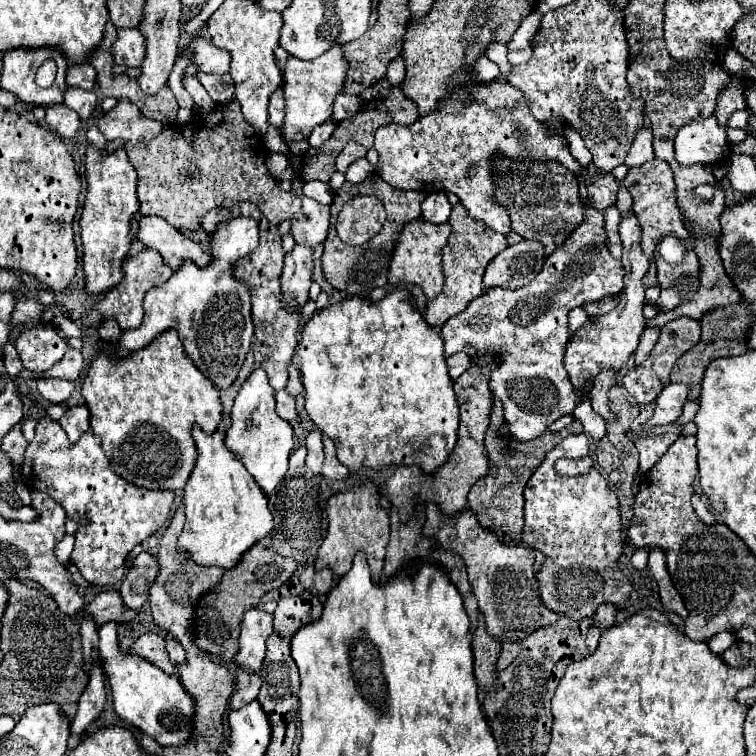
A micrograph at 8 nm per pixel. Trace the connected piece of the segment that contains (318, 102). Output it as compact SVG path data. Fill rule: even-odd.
M332 46L322 56L314 60L288 58L284 66L284 100L286 100L286 118L284 118L284 140L306 140L316 126L326 122L332 116L336 94L342 92L346 82L348 60L342 54L340 46Z

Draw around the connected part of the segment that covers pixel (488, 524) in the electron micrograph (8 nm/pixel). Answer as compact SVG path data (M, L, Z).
M494 398L492 402L492 422L490 428L486 432L486 450L488 450L488 460L490 460L490 470L484 478L480 478L468 494L468 506L472 506L472 510L478 514L480 524L484 528L494 528L494 530L502 530L504 534L512 539L517 536L517 532L521 534L522 526L524 526L524 488L528 478L532 476L532 472L540 466L540 462L544 460L544 456L548 454L548 450L552 450L562 438L566 438L568 434L578 434L584 432L582 424L578 420L574 420L570 426L566 426L560 432L546 432L542 438L532 440L532 442L520 442L512 436L502 436L498 430L504 424L504 408L502 402L498 398Z

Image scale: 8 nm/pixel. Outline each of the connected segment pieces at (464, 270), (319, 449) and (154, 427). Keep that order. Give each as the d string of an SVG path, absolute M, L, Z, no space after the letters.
M458 202L454 208L452 208L452 214L450 214L450 226L452 226L452 234L448 238L448 244L442 248L442 262L444 262L444 290L442 294L436 298L436 300L430 300L428 302L428 308L424 312L424 318L430 326L442 326L448 318L460 314L462 310L466 310L466 306L486 294L486 286L482 284L482 276L484 276L484 268L490 264L490 260L502 252L508 242L506 242L506 236L494 232L492 228L484 226L484 222L472 218L468 214L468 210L464 210L464 204Z
M314 430L306 436L306 448L308 448L308 456L306 456L306 466L318 474L322 470L322 460L324 460L324 444L322 444L322 432Z
M166 330L156 336L148 346L130 352L128 356L110 356L106 348L100 348L90 362L90 370L82 384L82 396L90 410L90 428L102 440L102 450L110 458L112 470L124 480L150 488L150 490L182 490L196 462L196 448L192 440L192 426L198 424L204 432L212 434L218 428L222 416L222 404L216 386L208 382L192 366L192 360L184 354L182 342L176 330Z

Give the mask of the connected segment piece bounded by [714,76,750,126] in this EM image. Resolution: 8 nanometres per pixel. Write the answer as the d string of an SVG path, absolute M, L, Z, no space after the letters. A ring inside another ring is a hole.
M734 76L734 80L730 80L730 84L726 86L726 90L720 92L718 96L718 106L716 106L716 112L714 116L718 118L718 122L722 126L726 126L730 114L734 110L744 110L746 108L746 102L744 102L744 88L750 80L744 78L744 76Z

